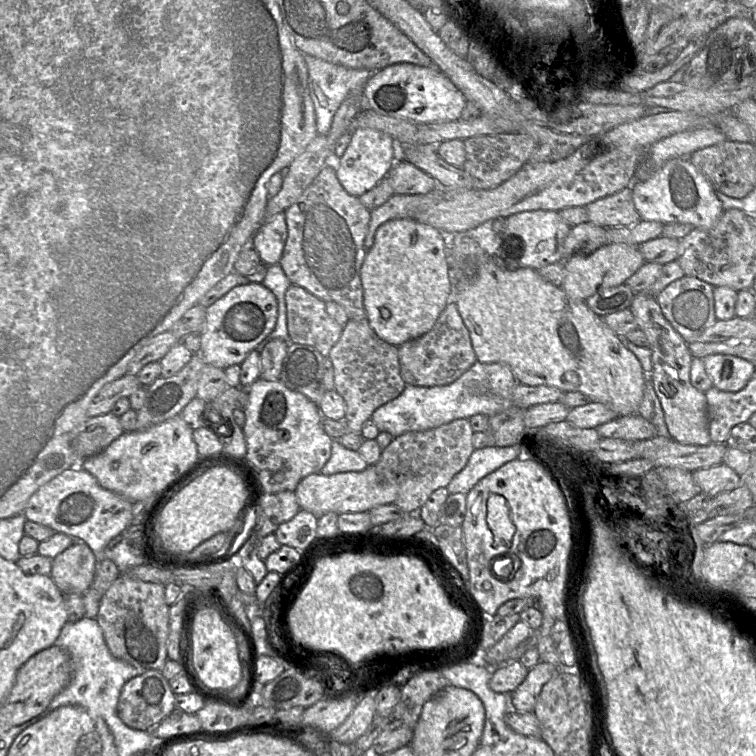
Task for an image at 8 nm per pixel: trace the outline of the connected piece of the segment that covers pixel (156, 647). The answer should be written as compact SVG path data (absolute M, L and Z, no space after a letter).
M120 574L103 594L96 620L114 657L147 670L161 670L168 660L169 609L164 585Z

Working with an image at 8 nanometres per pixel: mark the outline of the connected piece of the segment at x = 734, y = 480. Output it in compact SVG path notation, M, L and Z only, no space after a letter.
M725 463L693 471L692 478L700 492L711 498L742 484L741 476Z

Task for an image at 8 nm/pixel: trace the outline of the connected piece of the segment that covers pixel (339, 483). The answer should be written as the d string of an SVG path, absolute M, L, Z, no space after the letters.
M374 464L360 472L342 472L328 476L321 473L310 474L298 483L295 494L300 509L319 518L328 512L338 515L369 512L376 506L392 504L398 495L398 485L390 471Z

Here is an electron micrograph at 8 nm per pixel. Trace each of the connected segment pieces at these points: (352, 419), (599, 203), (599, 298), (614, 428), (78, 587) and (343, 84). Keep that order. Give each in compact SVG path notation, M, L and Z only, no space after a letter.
M367 318L349 319L343 327L339 340L331 348L328 357L333 364L334 390L342 396L346 405L344 421L349 431L361 434L364 422L371 418L373 412L380 406L397 398L406 386L400 374L398 347L380 339L370 327Z
M626 187L613 195L589 203L586 205L586 211L589 222L603 228L632 226L641 221L633 203L631 187Z
M624 283L599 290L585 300L589 309L600 317L629 308L634 297L632 290Z
M639 413L617 417L595 428L601 438L640 441L657 435L656 428Z
M75 541L52 559L50 577L64 595L83 595L94 580L96 567L96 556L88 545Z
M304 55L304 60L308 71L309 94L315 111L316 130L319 135L327 135L341 103L351 91L363 91L372 72L336 65L310 55Z

